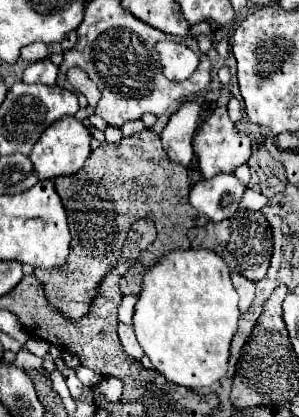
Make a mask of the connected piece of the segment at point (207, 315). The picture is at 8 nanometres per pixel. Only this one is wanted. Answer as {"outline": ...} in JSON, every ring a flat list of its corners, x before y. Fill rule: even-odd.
{"outline":[[176,250,144,274,140,300,134,312,134,330,154,368,168,380,198,390,218,384,228,372,230,342,238,330,238,294,230,282,226,262,210,250]]}

